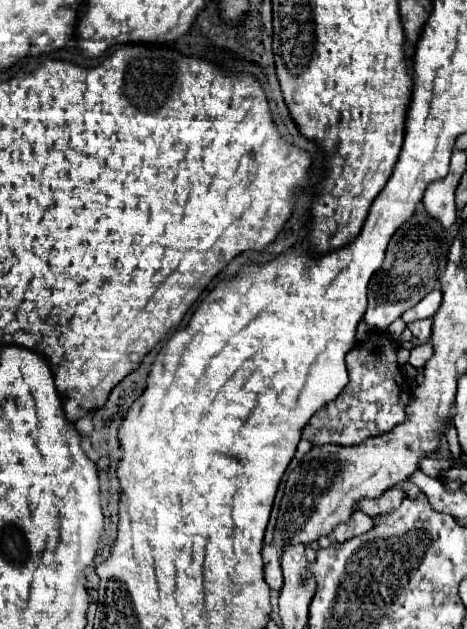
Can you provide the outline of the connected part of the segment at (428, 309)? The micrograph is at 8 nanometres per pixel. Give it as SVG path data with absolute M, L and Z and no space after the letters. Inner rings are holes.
M433 290L429 292L417 306L413 306L411 310L407 310L407 314L403 314L401 318L409 324L409 322L415 322L415 320L421 320L421 318L431 318L441 306L441 290Z

